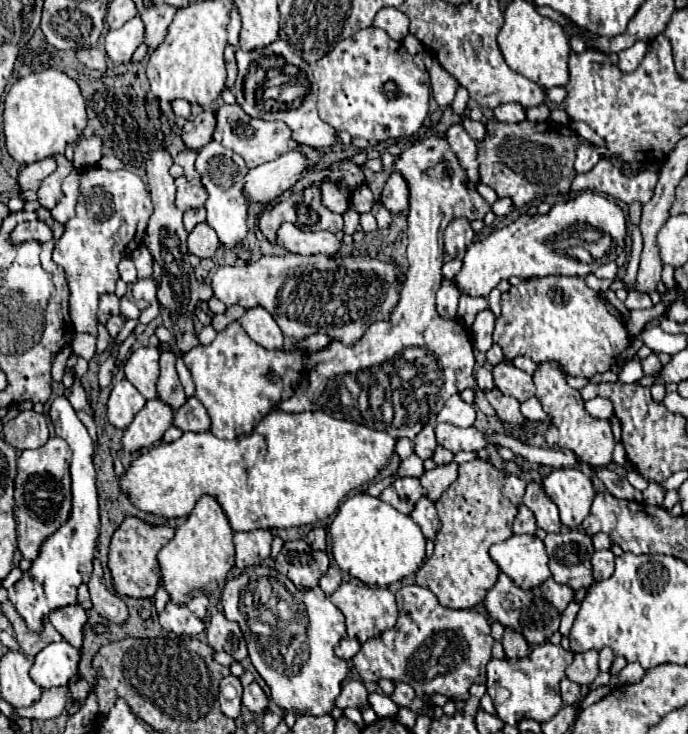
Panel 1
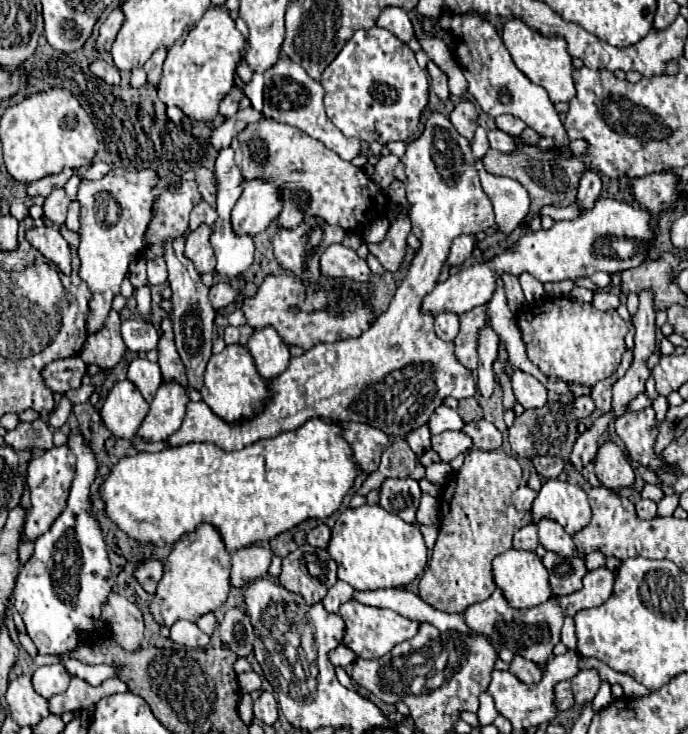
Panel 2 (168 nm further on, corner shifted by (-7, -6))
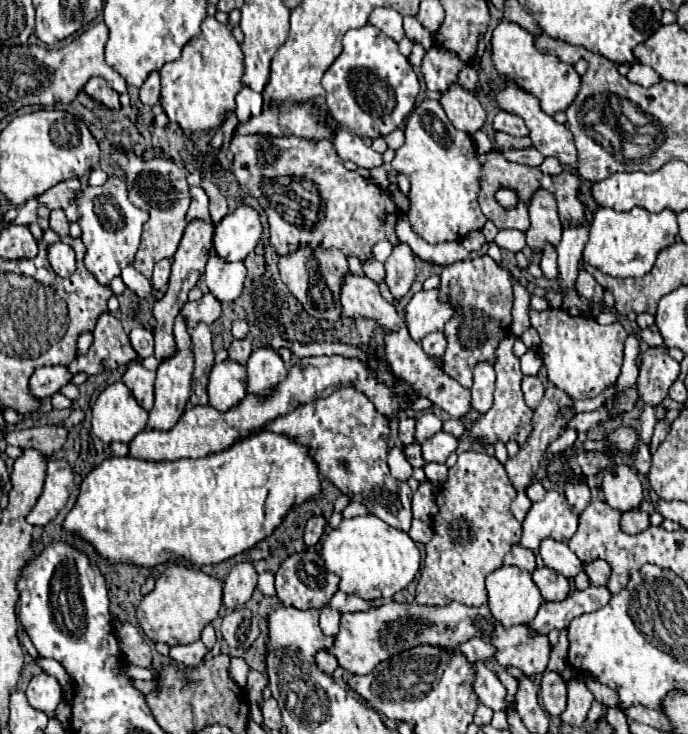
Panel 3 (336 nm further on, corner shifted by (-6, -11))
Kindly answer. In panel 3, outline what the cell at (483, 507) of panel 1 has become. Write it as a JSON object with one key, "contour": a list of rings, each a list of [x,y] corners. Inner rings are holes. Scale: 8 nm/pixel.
{"contour":[[[465,451],[459,455],[457,463],[449,469],[449,479],[441,485],[437,493],[437,507],[439,513],[433,517],[433,531],[435,537],[425,545],[425,569],[421,571],[421,579],[417,583],[417,603],[419,605],[437,605],[445,607],[451,601],[459,601],[463,605],[481,607],[487,603],[487,589],[485,577],[503,565],[505,553],[519,543],[521,539],[521,523],[511,515],[509,505],[515,499],[517,491],[505,471],[505,467],[487,453]]]}

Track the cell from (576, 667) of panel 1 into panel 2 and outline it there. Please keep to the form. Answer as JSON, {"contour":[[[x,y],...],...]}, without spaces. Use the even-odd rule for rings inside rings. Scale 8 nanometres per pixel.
{"contour":[[[580,670],[572,678],[572,692],[574,692],[574,704],[584,706],[590,704],[600,688],[600,676],[596,670]]]}

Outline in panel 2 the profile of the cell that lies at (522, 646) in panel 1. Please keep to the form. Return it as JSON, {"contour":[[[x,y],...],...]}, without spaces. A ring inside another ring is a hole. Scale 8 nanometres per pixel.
{"contour":[[[514,656],[512,664],[510,664],[510,672],[524,684],[538,684],[542,678],[540,666],[526,658],[520,658],[520,656]]]}

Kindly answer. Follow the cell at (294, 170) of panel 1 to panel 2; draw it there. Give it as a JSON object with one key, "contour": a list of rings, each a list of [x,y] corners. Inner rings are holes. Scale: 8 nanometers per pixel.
{"contour":[[[266,180],[244,182],[244,192],[232,208],[232,230],[236,234],[256,236],[280,214],[280,190]]]}

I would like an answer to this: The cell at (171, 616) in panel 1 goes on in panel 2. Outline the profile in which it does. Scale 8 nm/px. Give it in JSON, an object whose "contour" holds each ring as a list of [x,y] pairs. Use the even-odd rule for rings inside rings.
{"contour":[[[180,620],[172,626],[172,634],[170,638],[176,642],[176,644],[182,644],[186,648],[204,648],[208,644],[208,636],[192,622],[186,622],[186,620]]]}

